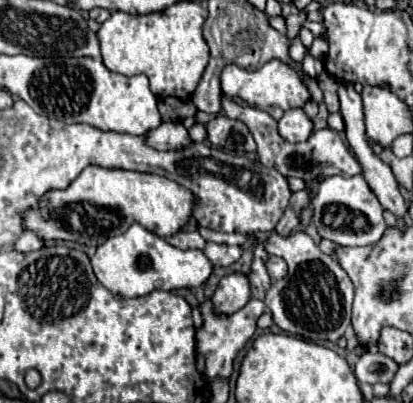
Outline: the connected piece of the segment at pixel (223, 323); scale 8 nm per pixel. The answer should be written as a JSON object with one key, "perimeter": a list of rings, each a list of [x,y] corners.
{"perimeter":[[[250,299],[250,303],[246,303],[246,307],[242,307],[234,315],[214,315],[210,311],[210,301],[206,301],[200,305],[200,311],[204,317],[204,325],[196,335],[196,347],[206,357],[206,371],[204,373],[206,373],[208,381],[230,379],[230,375],[234,371],[234,359],[238,357],[238,353],[246,347],[246,343],[256,333],[256,321],[266,311],[266,305],[258,299]]]}

